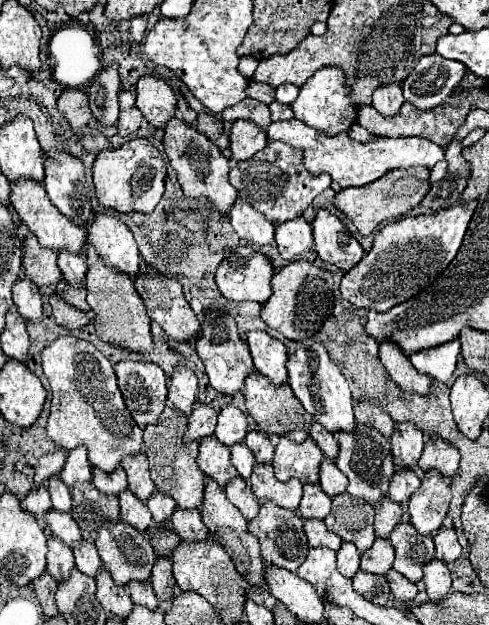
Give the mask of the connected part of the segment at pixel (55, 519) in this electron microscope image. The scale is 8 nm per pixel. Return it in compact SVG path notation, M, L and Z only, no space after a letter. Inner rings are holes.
M51 508L43 516L43 524L45 524L47 534L59 536L67 546L71 546L73 542L77 542L81 538L81 530L69 512L57 512Z

